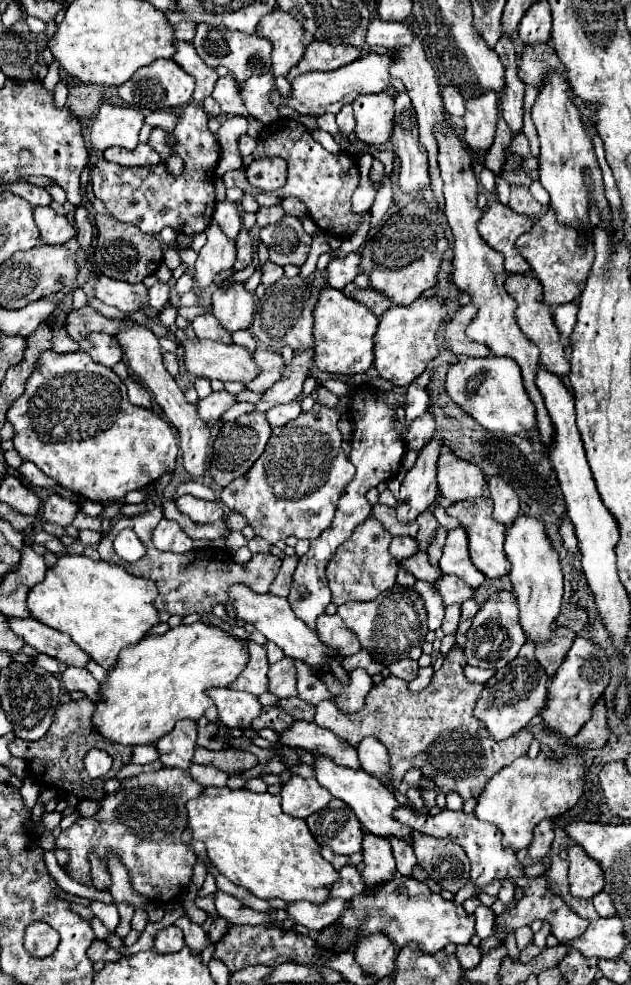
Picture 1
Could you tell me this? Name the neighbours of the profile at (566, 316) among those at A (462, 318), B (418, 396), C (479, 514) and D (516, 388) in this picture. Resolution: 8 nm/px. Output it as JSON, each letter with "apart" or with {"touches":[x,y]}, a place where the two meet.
{"A":"apart","B":"apart","C":"apart","D":"apart"}

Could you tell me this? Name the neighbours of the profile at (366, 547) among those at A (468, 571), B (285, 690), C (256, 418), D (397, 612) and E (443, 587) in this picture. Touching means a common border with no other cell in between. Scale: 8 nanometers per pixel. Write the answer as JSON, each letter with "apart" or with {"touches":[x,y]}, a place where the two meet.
{"A":"apart","B":"apart","C":"apart","D":{"touches":[368,600]},"E":"apart"}

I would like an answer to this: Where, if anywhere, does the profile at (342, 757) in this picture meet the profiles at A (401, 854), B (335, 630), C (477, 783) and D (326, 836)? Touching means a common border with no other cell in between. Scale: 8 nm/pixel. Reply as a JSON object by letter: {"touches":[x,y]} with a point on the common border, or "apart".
{"A":"apart","B":"apart","C":{"touches":[335,734]},"D":"apart"}

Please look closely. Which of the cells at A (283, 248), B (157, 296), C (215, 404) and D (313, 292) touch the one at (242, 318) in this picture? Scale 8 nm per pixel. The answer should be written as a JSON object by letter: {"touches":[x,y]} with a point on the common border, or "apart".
{"A":"apart","B":"apart","C":"apart","D":{"touches":[254,313]}}

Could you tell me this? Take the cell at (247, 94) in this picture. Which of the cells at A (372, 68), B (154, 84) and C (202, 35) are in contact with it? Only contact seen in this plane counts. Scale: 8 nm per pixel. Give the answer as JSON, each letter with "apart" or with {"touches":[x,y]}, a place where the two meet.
{"A":{"touches":[270,99]},"B":"apart","C":{"touches":[256,75]}}

